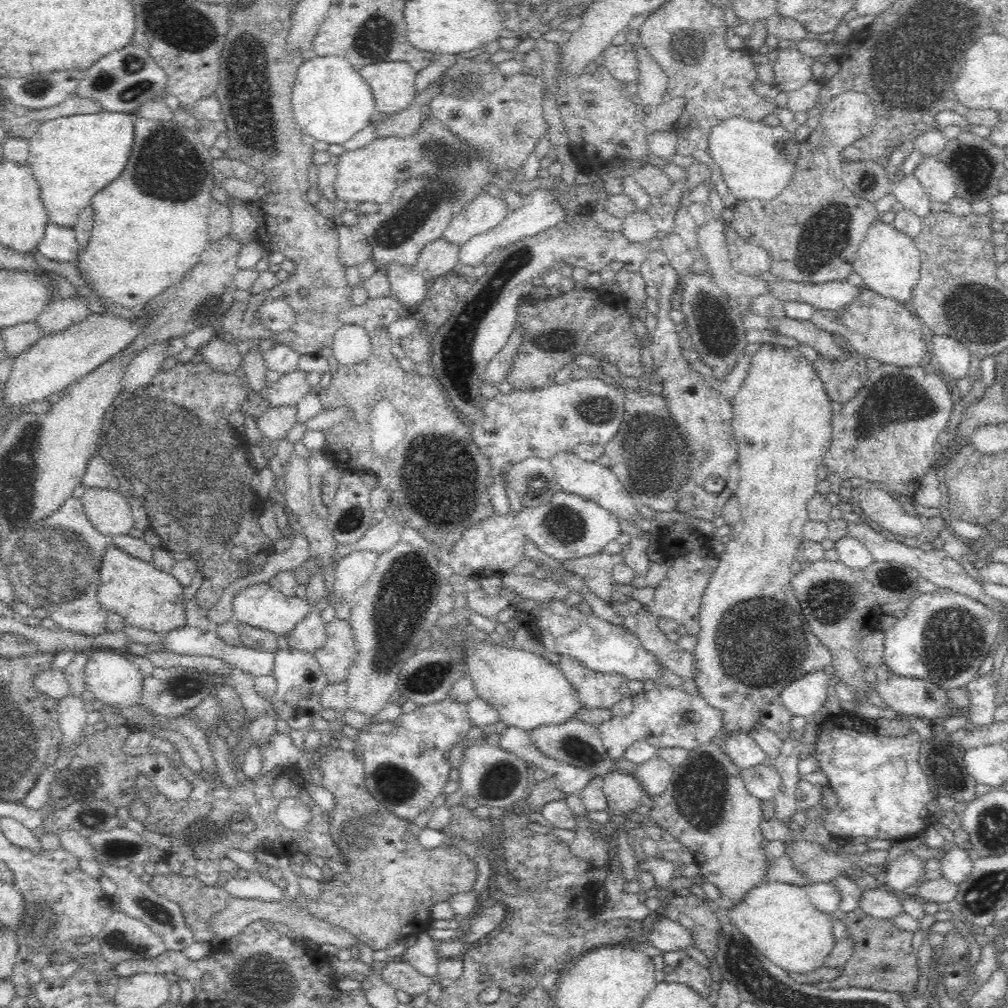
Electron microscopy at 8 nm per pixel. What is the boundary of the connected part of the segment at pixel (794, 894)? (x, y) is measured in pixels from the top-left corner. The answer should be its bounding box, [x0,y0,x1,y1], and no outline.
[725,881,835,974]

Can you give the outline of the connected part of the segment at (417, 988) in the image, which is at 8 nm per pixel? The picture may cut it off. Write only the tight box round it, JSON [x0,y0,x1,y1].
[381,958,432,996]

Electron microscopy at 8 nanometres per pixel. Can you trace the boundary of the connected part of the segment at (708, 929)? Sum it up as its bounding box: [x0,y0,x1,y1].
[660,896,720,959]

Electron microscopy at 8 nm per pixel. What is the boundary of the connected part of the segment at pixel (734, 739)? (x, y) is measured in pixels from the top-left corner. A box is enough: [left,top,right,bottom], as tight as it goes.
[721,732,768,770]

